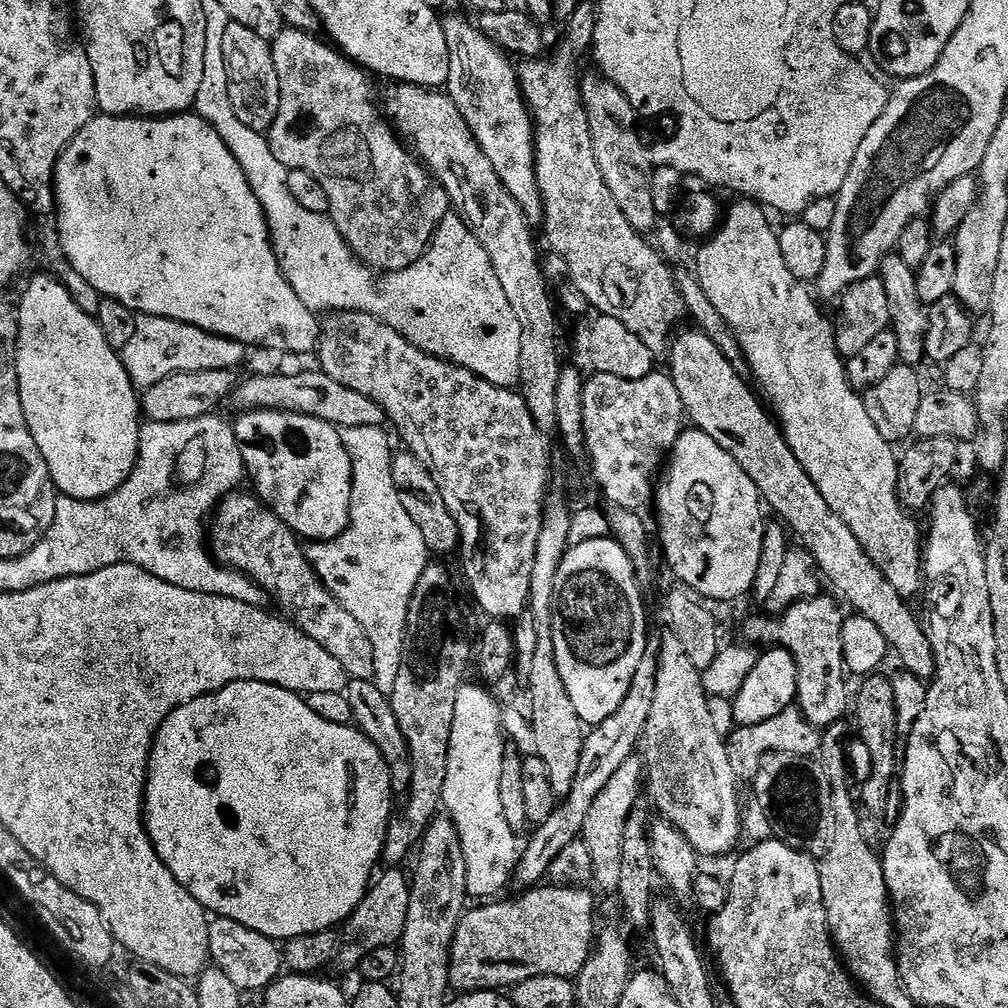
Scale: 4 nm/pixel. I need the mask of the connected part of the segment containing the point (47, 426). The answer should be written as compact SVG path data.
M51 274L36 276L29 282L20 308L18 304L16 324L16 369L22 414L26 414L26 426L30 426L42 458L46 458L57 493L76 500L97 500L116 492L136 464L142 427L142 400L130 374L126 374L121 353L106 342L106 334L102 334L96 317L86 314L70 298L70 290Z

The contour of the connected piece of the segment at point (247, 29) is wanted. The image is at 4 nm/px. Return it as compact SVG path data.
M251 23L234 24L226 26L226 35L222 37L222 54L226 54L226 78L230 82L230 102L234 105L234 114L244 128L255 132L267 133L274 126L274 118L278 118L280 109L280 83L278 70L274 70L272 57L272 44L264 41Z

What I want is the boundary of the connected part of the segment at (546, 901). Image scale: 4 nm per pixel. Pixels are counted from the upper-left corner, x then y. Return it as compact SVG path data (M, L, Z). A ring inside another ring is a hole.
M580 886L544 887L533 887L517 900L484 902L481 908L465 911L448 959L448 983L457 993L508 990L526 978L539 976L580 975L598 935L596 904L591 894L584 892L588 890Z

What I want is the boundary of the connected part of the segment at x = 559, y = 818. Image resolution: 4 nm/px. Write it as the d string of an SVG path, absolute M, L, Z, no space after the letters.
M649 635L646 642L646 654L642 654L642 662L638 662L638 671L634 674L634 682L630 682L630 690L626 690L626 698L622 698L622 706L610 714L602 723L595 725L585 735L582 756L578 758L578 774L574 774L574 782L570 786L570 794L563 797L562 803L553 812L552 817L535 829L532 841L523 845L519 853L514 880L524 886L536 886L547 877L550 862L570 846L583 833L584 815L594 804L594 798L602 792L602 786L610 782L614 770L626 762L637 751L644 735L644 727L650 718L650 706L654 706L654 686L658 678L658 662L660 656L661 637Z

